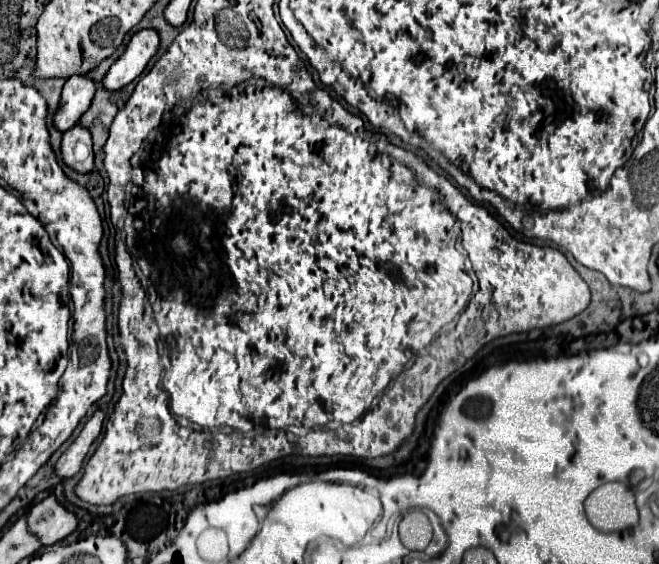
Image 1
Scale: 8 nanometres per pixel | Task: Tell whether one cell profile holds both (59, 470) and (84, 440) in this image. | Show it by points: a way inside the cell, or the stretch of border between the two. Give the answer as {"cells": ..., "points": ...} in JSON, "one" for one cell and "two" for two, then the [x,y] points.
{"cells":"one","points":[[73,457]]}

